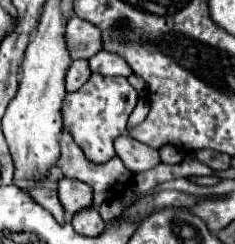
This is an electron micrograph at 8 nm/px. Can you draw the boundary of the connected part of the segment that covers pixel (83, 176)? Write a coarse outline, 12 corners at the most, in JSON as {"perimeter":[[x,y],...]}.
{"perimeter":[[67,129],[57,167],[93,189],[95,207],[119,197],[133,173],[119,157],[87,161]]}

